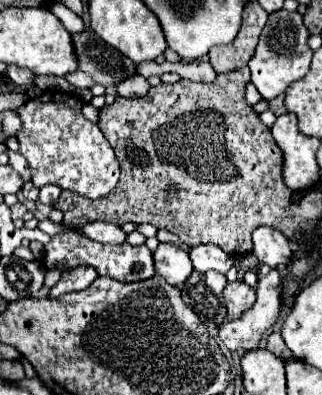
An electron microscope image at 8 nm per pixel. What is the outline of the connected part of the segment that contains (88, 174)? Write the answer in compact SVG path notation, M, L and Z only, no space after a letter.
M44 93L42 97L28 99L16 113L22 119L18 131L20 153L30 165L32 183L36 187L54 183L88 199L106 197L116 187L120 165L114 149L100 127L82 115L82 101L78 97L68 93Z

